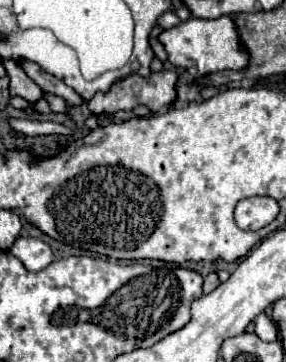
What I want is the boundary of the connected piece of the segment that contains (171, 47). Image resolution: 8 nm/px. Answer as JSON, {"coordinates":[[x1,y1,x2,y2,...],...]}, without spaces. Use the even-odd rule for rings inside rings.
{"coordinates":[[221,16,215,20,189,18,185,22,181,22,179,26,163,30,159,34,159,42,165,46,167,60,175,68,195,66,201,76,209,74,209,72,221,72,221,70,239,70,239,68,247,66,247,52,243,52,243,48,239,48,239,38,237,38,231,16]]}

